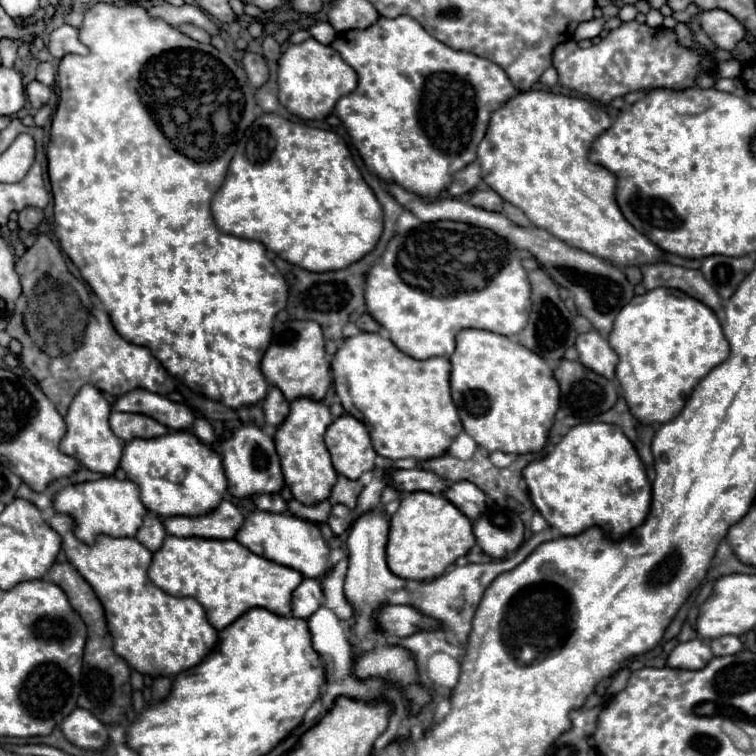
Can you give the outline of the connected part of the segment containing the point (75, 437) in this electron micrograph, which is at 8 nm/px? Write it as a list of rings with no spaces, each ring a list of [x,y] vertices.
[[[83,385],[79,389],[79,393],[73,397],[73,401],[67,409],[67,415],[65,415],[67,435],[63,437],[63,441],[59,445],[61,453],[75,457],[81,465],[85,465],[91,471],[97,471],[103,475],[113,475],[115,469],[119,467],[125,441],[115,437],[115,433],[111,431],[109,413],[111,413],[111,405],[101,395],[101,391],[93,385]]]

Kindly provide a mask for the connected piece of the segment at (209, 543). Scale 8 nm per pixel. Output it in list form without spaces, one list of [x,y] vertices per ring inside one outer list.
[[[167,535],[161,549],[153,553],[147,575],[169,595],[197,599],[205,607],[209,623],[219,631],[253,607],[269,609],[275,615],[291,615],[291,593],[303,581],[303,575],[295,569],[259,557],[235,539],[173,535]]]

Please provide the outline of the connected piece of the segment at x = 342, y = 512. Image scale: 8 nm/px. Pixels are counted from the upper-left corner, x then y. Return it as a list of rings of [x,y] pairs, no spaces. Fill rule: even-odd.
[[[333,505],[327,523],[329,523],[329,527],[333,529],[335,535],[341,535],[341,533],[345,533],[351,527],[351,523],[353,523],[353,511],[347,509],[345,505]]]

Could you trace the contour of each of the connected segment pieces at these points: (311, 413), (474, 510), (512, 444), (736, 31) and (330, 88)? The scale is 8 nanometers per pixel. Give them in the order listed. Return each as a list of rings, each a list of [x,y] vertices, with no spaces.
[[[297,399],[291,403],[291,413],[275,433],[275,445],[281,459],[285,483],[291,489],[293,497],[303,505],[317,505],[329,499],[329,493],[337,481],[337,471],[323,441],[323,435],[331,423],[333,417],[327,405],[313,399]]]
[[[455,481],[455,483],[449,483],[443,495],[449,501],[453,501],[453,505],[457,505],[457,509],[461,509],[469,519],[477,519],[485,511],[487,497],[471,481]]]
[[[463,329],[457,333],[457,349],[449,357],[451,369],[451,395],[459,409],[465,433],[469,433],[479,447],[503,453],[535,453],[547,443],[549,429],[553,425],[555,413],[559,409],[560,389],[553,369],[537,357],[537,353],[525,349],[513,337],[497,335],[481,329]]]
[[[723,9],[701,11],[699,19],[703,31],[719,49],[731,51],[745,37],[745,27],[731,13],[725,13]]]
[[[305,39],[297,45],[289,45],[277,61],[277,83],[279,83],[279,103],[293,115],[304,121],[325,119],[335,103],[357,87],[357,73],[341,59],[341,55],[319,41]]]

